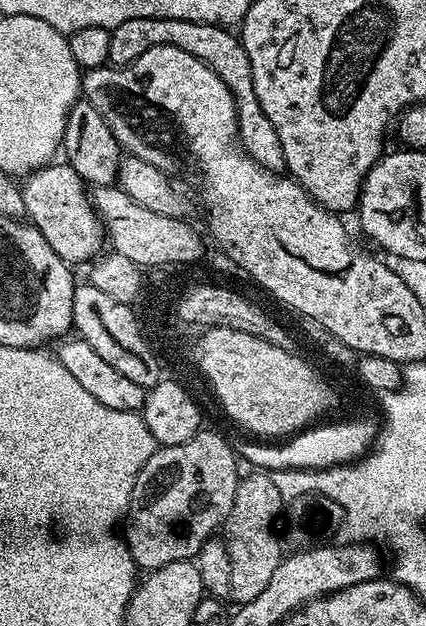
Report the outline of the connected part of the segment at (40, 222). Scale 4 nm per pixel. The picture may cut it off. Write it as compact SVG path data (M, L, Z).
M69 162L51 163L45 168L37 168L25 177L22 184L24 206L29 223L48 238L48 246L60 254L67 264L77 265L77 260L93 261L103 255L102 247L107 247L106 225L98 215L91 193L85 180L76 174Z

